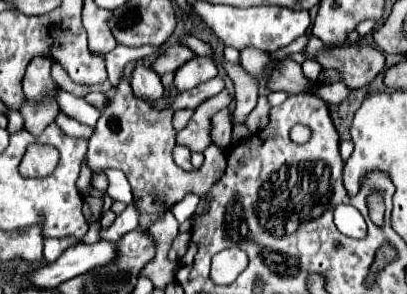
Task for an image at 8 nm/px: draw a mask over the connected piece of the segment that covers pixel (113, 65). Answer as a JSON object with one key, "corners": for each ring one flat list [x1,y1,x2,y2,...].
{"corners":[[116,46,114,50,100,54,100,52,92,52,96,56,102,56,108,68,108,80,116,86,118,78,120,78,120,70,130,62,130,60,140,60,152,52,156,52,158,48,150,48,150,46,142,46,142,48,124,48,124,46]]}

